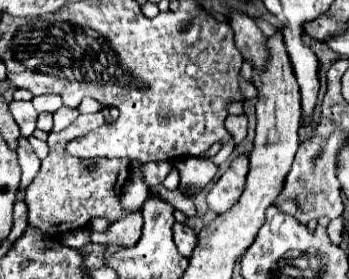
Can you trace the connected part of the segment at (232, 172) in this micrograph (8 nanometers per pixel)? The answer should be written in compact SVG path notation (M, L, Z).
M240 156L232 162L232 166L226 170L226 174L210 190L210 194L206 198L210 210L214 210L218 214L230 210L244 192L246 174L248 174L248 158Z

